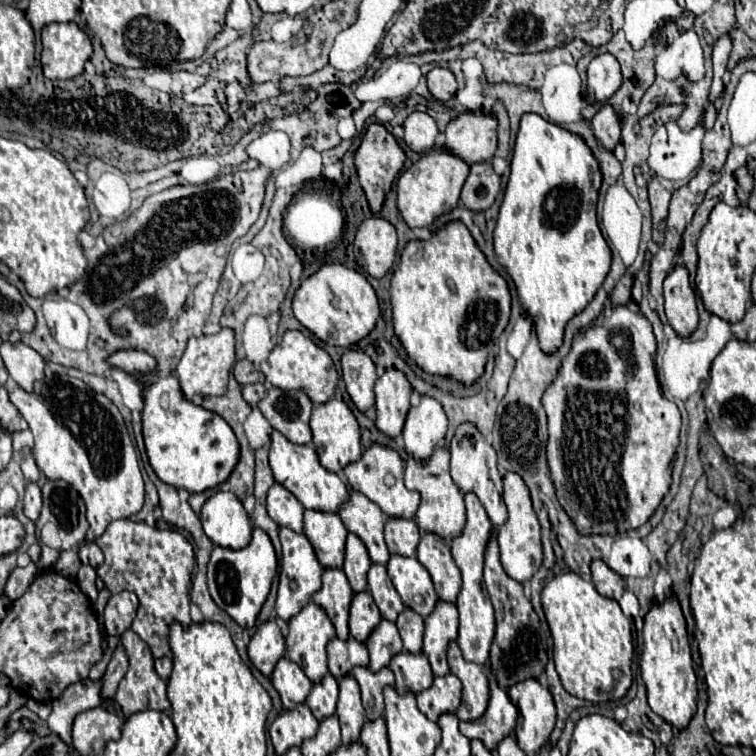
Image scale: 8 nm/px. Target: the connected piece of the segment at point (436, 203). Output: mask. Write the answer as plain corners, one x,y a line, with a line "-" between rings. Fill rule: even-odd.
432,149
430,153
422,155
410,169
406,169
398,179
398,211
404,217
410,229
414,227
430,227
436,217
450,213
460,200
462,183
466,181
470,167
446,153
444,149

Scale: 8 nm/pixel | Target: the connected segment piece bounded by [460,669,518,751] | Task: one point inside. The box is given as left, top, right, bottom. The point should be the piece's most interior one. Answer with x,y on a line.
499,720

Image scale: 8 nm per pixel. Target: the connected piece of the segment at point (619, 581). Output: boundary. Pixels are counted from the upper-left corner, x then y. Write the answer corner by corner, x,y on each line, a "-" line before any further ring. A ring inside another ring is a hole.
600,559
592,561
590,569
592,569
592,583
594,583
596,591
598,591
600,595
604,595
604,597
610,597
610,599
620,601
620,597
622,597
622,593
624,593
624,579
622,579
618,573
614,573
614,571
612,571
604,561
600,561

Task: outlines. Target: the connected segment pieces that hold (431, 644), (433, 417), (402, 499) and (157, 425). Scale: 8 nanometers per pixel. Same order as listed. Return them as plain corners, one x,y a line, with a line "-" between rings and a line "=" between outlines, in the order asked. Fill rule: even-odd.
438,601
434,613
426,619
422,653
428,657
434,675
446,675
448,645
458,639
458,609
452,603
=
420,397
420,405
412,407
404,425
406,453
418,461
430,459
434,447
442,445
448,429
448,419
442,405
432,397
=
372,445
360,461
356,463
350,463
346,469
344,469
344,475
346,475
346,485
352,489
352,491
358,491
362,495
366,495
370,501
374,501
388,517
398,517
398,519
412,519
418,505
420,505
420,495
416,491
408,491
402,483
402,475
404,475
404,465
402,465
402,459
396,451
392,449
386,449
386,447
380,447
380,445
-
392,475
394,477
394,485
388,487
384,483
384,479
=
118,351
110,357
110,363
126,373
144,375
144,443
148,451
150,465
158,479
170,483
176,489
186,489
190,493
202,493
206,489
218,487
226,481
226,475
238,465
238,439
232,427
214,411
196,407
182,395
180,383
174,375
158,377
152,375
156,361
144,351

